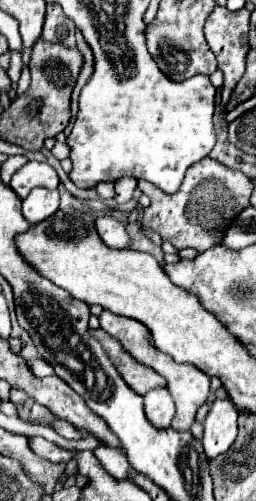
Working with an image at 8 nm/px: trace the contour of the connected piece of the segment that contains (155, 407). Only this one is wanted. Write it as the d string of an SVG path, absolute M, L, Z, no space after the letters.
M153 389L145 395L145 415L157 429L167 429L175 415L175 403L167 389Z

